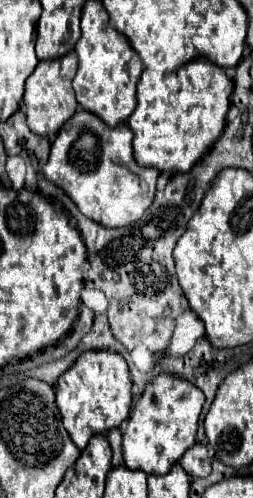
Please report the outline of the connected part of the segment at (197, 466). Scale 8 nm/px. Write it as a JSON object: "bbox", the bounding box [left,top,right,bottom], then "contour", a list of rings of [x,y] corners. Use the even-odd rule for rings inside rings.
{"bbox":[180,444,210,478],"contour":[[[194,444],[180,460],[180,466],[192,476],[192,478],[206,478],[210,476],[210,460],[208,460],[208,448],[204,444]]]}

